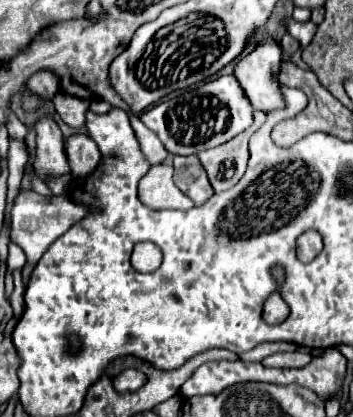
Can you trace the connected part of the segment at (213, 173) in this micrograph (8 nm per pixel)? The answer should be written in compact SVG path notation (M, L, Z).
M254 112L254 124L248 130L218 148L198 154L202 166L208 172L214 192L224 192L232 188L244 176L248 164L248 140L264 124L264 118L264 112Z

